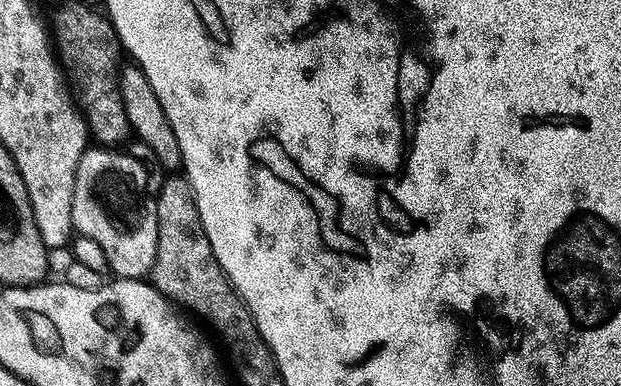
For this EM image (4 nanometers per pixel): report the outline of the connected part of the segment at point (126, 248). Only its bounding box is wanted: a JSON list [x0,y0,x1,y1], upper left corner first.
[71,146,157,280]

